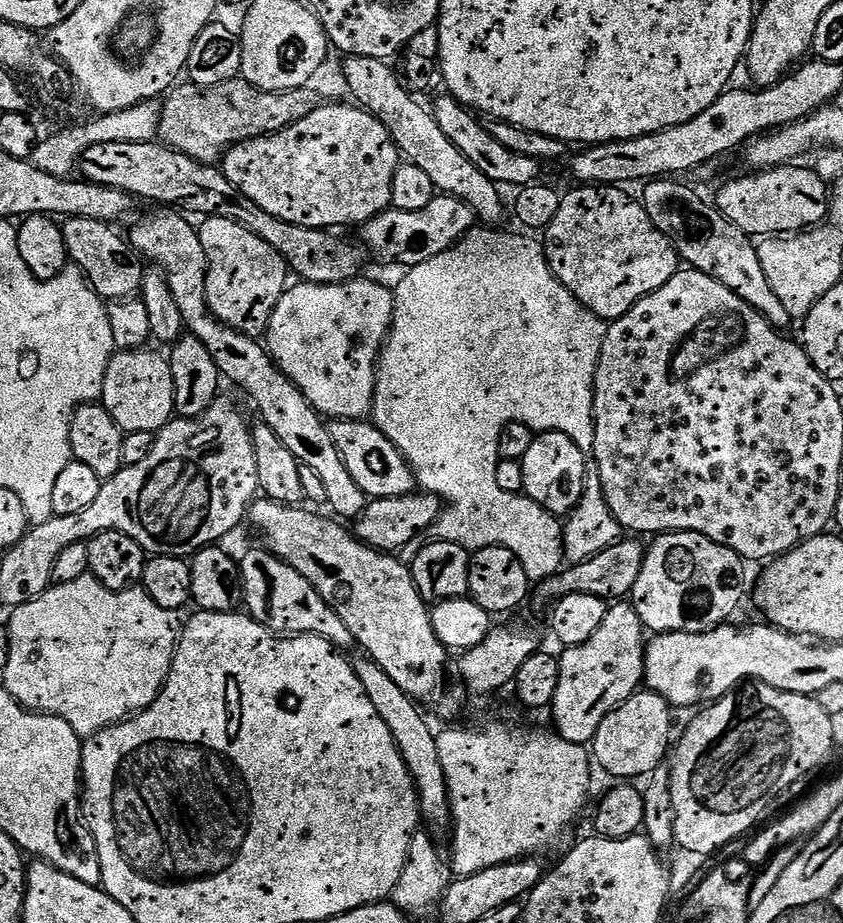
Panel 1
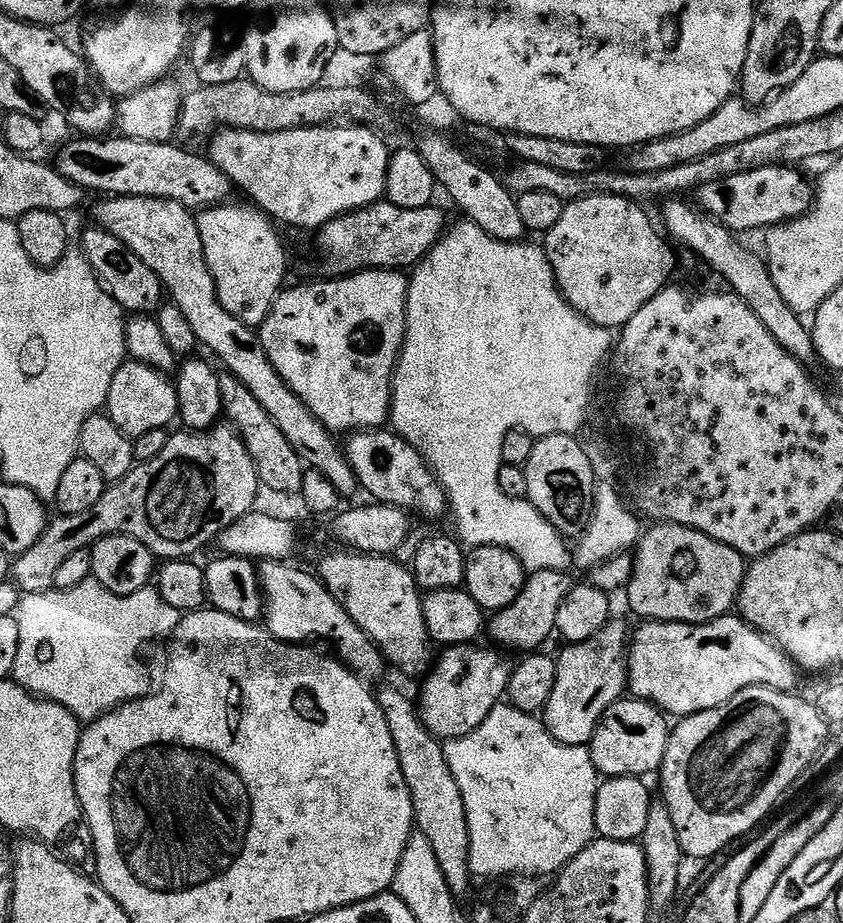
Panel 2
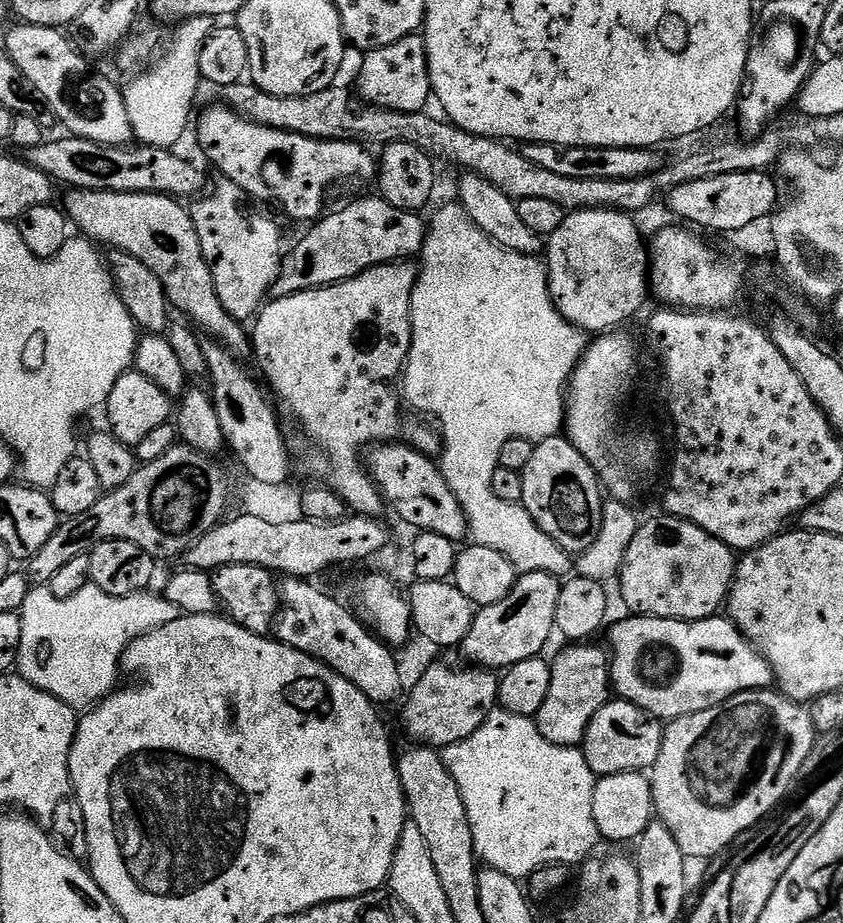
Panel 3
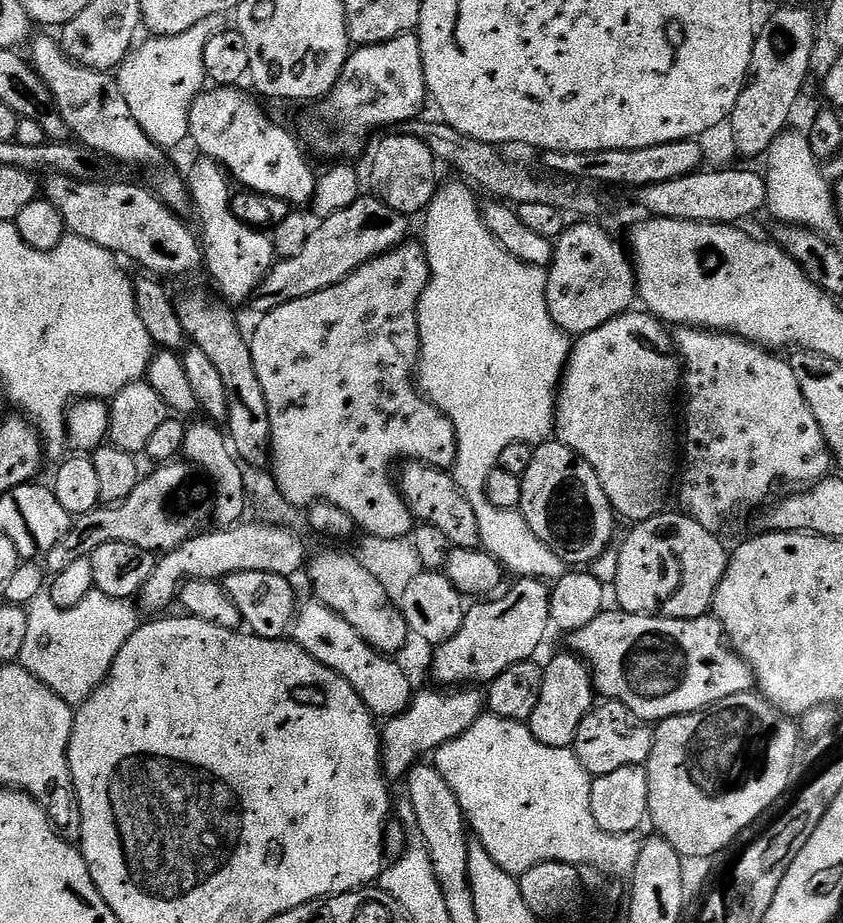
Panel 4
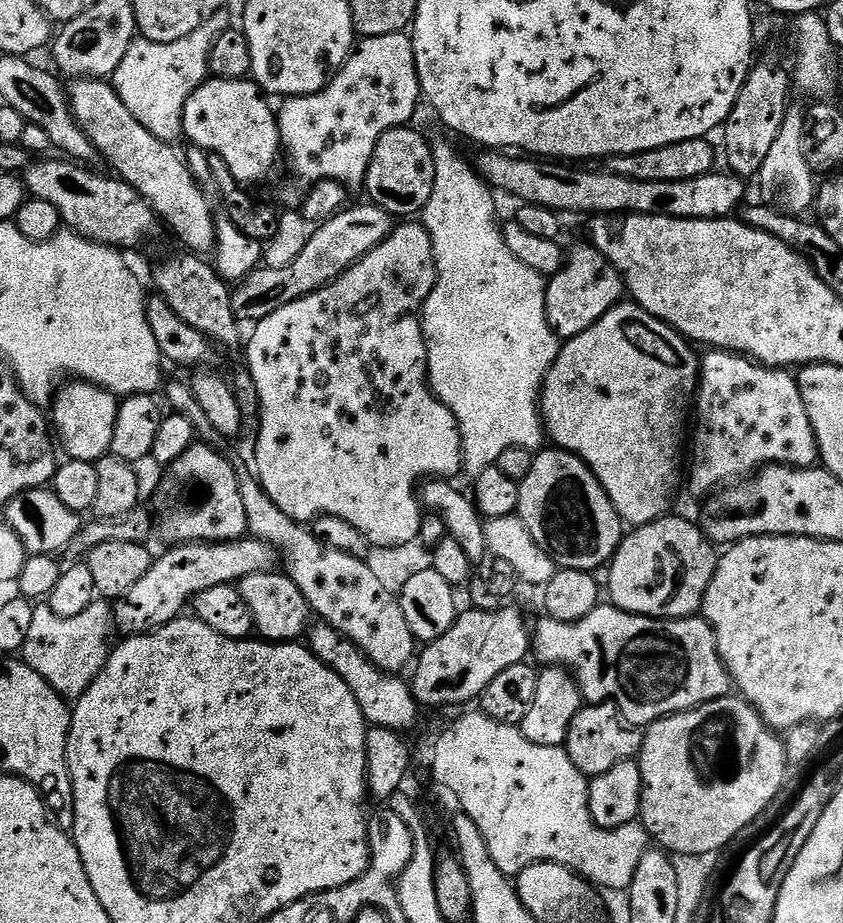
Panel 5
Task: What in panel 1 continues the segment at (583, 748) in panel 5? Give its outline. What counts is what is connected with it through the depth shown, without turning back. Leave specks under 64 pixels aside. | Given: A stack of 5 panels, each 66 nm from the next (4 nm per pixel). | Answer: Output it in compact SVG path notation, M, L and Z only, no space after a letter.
M647 690L636 692L610 714L606 714L606 718L602 718L602 726L598 726L598 734L594 734L590 745L590 756L595 767L612 776L620 776L616 778L624 782L631 781L631 776L651 776L669 755L674 740L672 715L674 709L666 702L666 698Z

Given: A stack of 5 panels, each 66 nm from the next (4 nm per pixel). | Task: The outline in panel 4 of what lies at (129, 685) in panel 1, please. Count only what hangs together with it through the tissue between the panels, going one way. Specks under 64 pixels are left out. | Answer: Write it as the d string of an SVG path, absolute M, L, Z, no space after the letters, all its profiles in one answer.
M95 590L86 594L86 598L78 602L78 606L69 608L54 606L54 602L48 595L41 594L32 599L31 604L27 605L27 610L26 646L22 646L19 663L31 676L38 678L46 686L50 686L54 694L58 694L66 703L73 706L83 704L90 698L90 694L94 694L96 687L108 677L108 671L114 658L118 658L118 650L126 646L130 634L134 634L134 630L142 623L141 613L132 600L110 598Z

